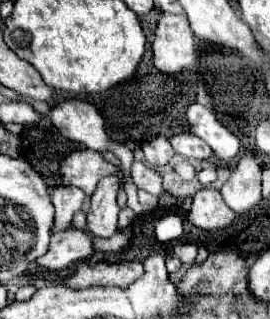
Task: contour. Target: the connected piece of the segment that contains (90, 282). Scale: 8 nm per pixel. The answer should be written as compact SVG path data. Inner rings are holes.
M122 261L122 263L114 263L114 265L98 263L96 267L80 265L72 277L64 280L64 286L72 287L72 289L94 286L126 289L142 275L144 275L144 265L138 261L130 261L130 263Z

